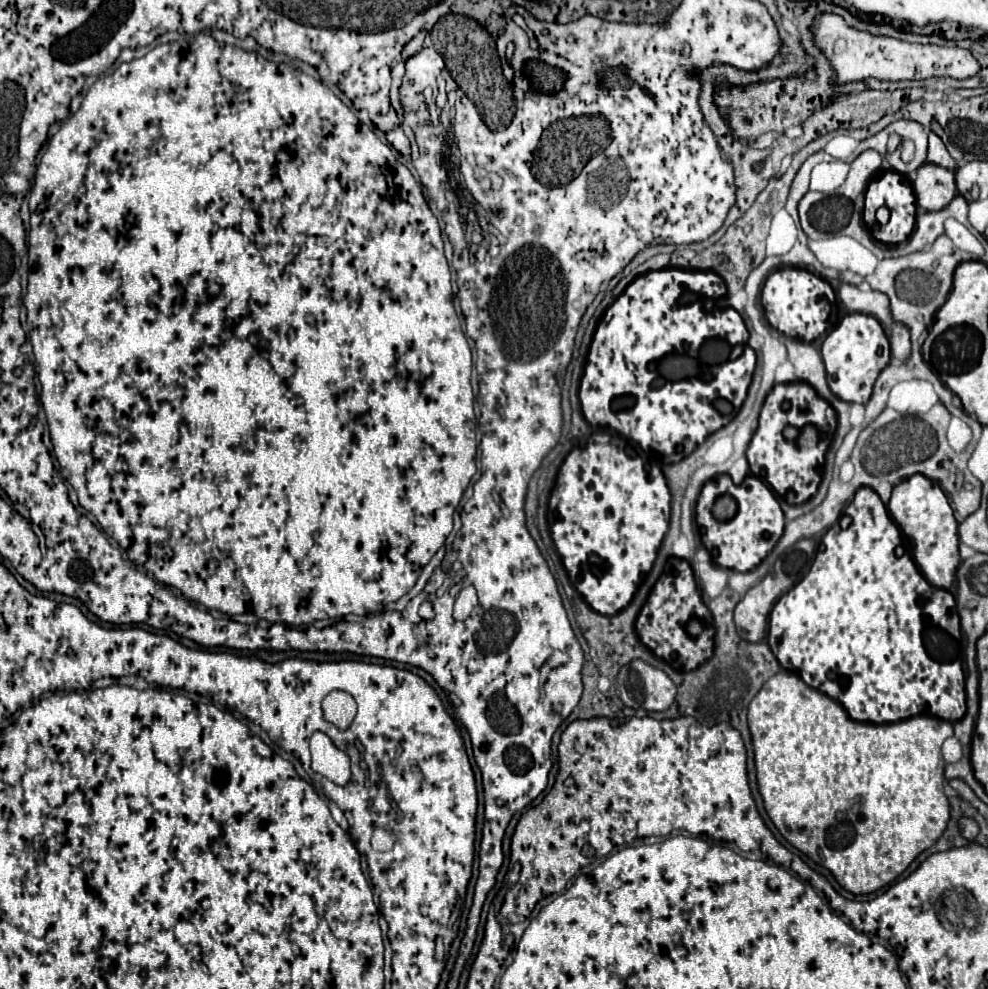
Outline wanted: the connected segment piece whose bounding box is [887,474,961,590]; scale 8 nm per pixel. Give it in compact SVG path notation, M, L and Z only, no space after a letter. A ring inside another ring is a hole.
M915 474L905 478L893 488L891 500L887 504L893 520L901 528L901 532L913 540L915 544L915 562L921 574L927 578L929 584L937 588L951 588L955 580L955 570L959 566L959 538L957 538L957 522L953 518L953 510L949 506L947 496L943 490L925 478L923 474Z

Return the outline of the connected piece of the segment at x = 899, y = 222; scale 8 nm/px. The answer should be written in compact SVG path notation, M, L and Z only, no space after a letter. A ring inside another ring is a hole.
M883 172L879 178L871 180L867 192L865 192L865 210L863 210L863 220L865 220L865 226L869 228L869 232L873 234L873 238L881 244L887 244L887 246L895 246L899 242L905 242L915 226L915 194L911 190L911 184L907 182L905 176L897 174L897 172ZM877 208L889 208L891 212L891 218L885 226L881 226L877 220L875 220L875 212Z

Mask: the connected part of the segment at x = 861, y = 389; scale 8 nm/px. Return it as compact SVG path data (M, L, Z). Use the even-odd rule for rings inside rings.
M847 314L837 328L833 328L821 346L821 356L827 368L827 384L831 392L843 402L865 404L879 372L889 364L889 340L881 324L867 314Z

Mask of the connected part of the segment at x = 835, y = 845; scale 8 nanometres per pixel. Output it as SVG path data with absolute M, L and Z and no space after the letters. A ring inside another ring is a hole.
M785 669L771 676L763 684L763 688L757 692L757 696L751 700L751 704L747 708L747 722L749 722L753 750L755 750L755 770L757 770L759 794L763 798L765 810L767 810L769 818L773 820L775 828L781 832L781 836L791 846L795 846L799 852L809 856L819 866L827 868L835 876L835 880L851 894L871 894L871 892L877 892L883 886L891 884L923 850L931 848L943 834L947 820L949 820L949 802L947 802L947 796L943 794L945 760L941 754L941 744L945 742L945 738L953 736L951 722L935 718L935 716L913 716L913 718L907 718L907 720L901 720L895 724L855 722L849 718L849 714L845 712L845 708L839 702L813 690L795 672Z

